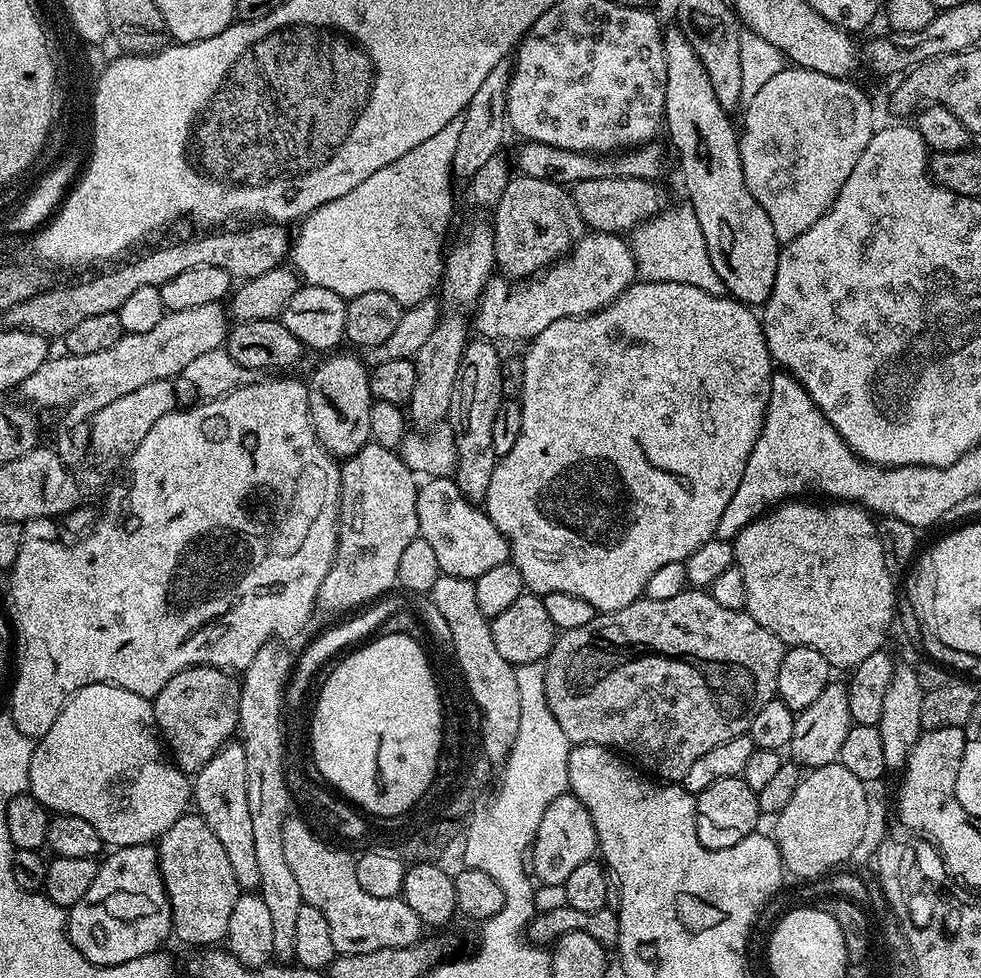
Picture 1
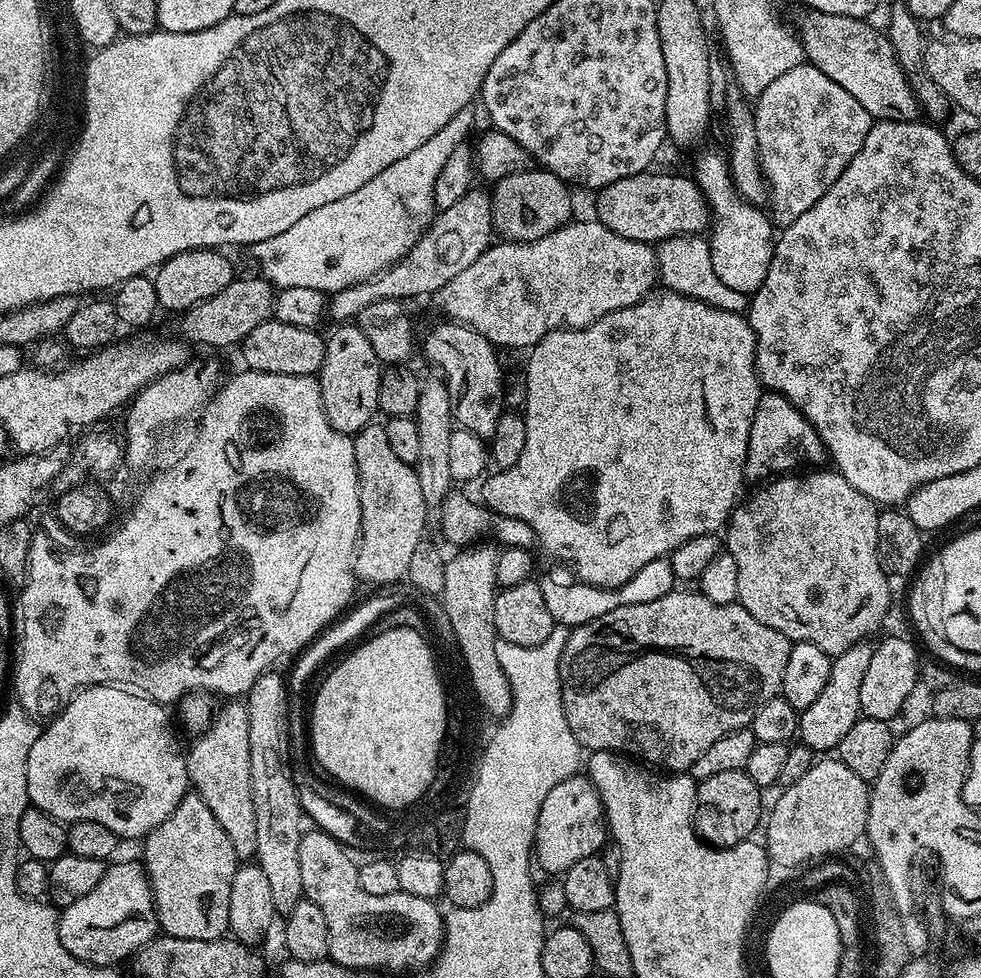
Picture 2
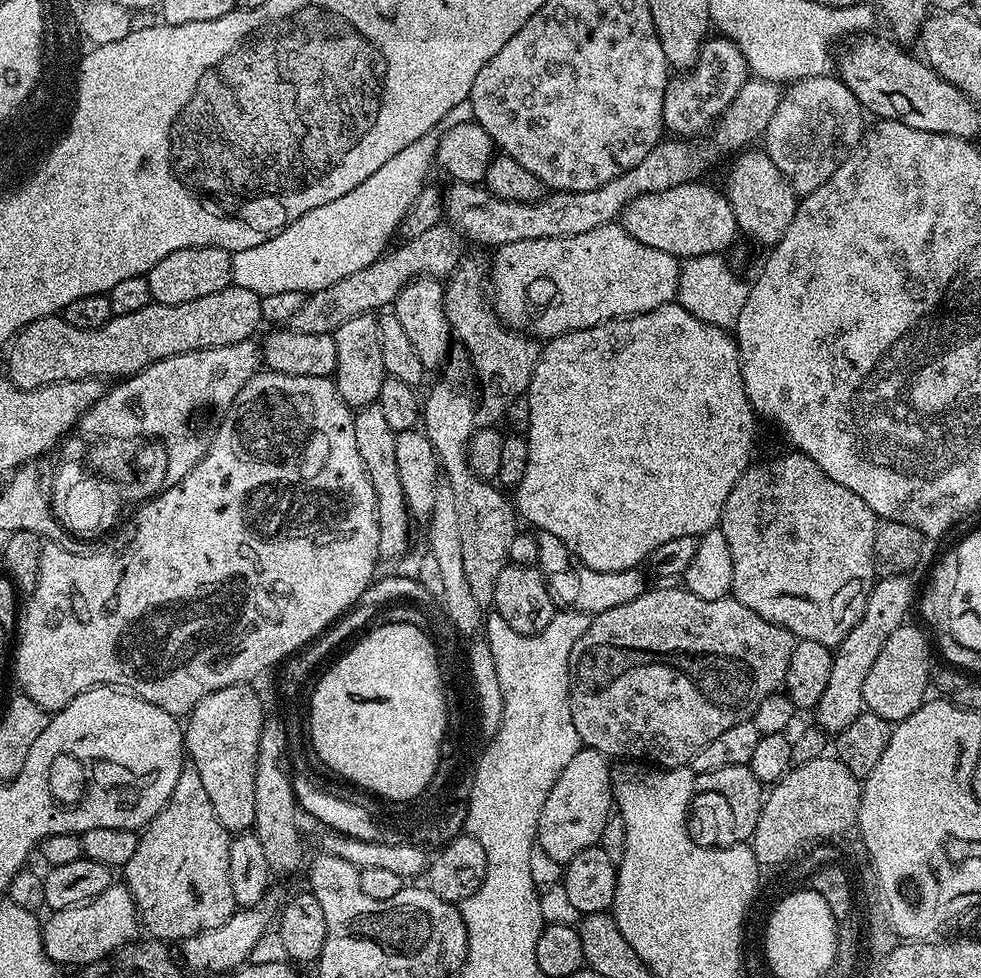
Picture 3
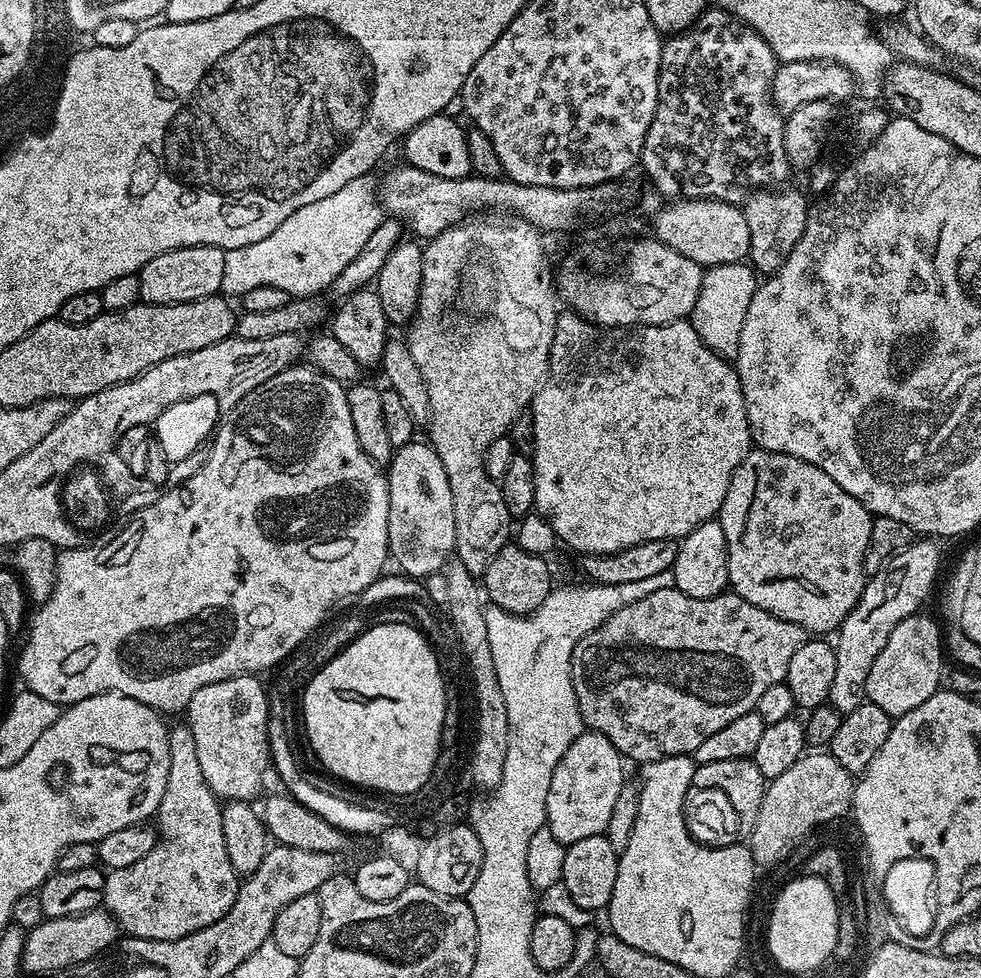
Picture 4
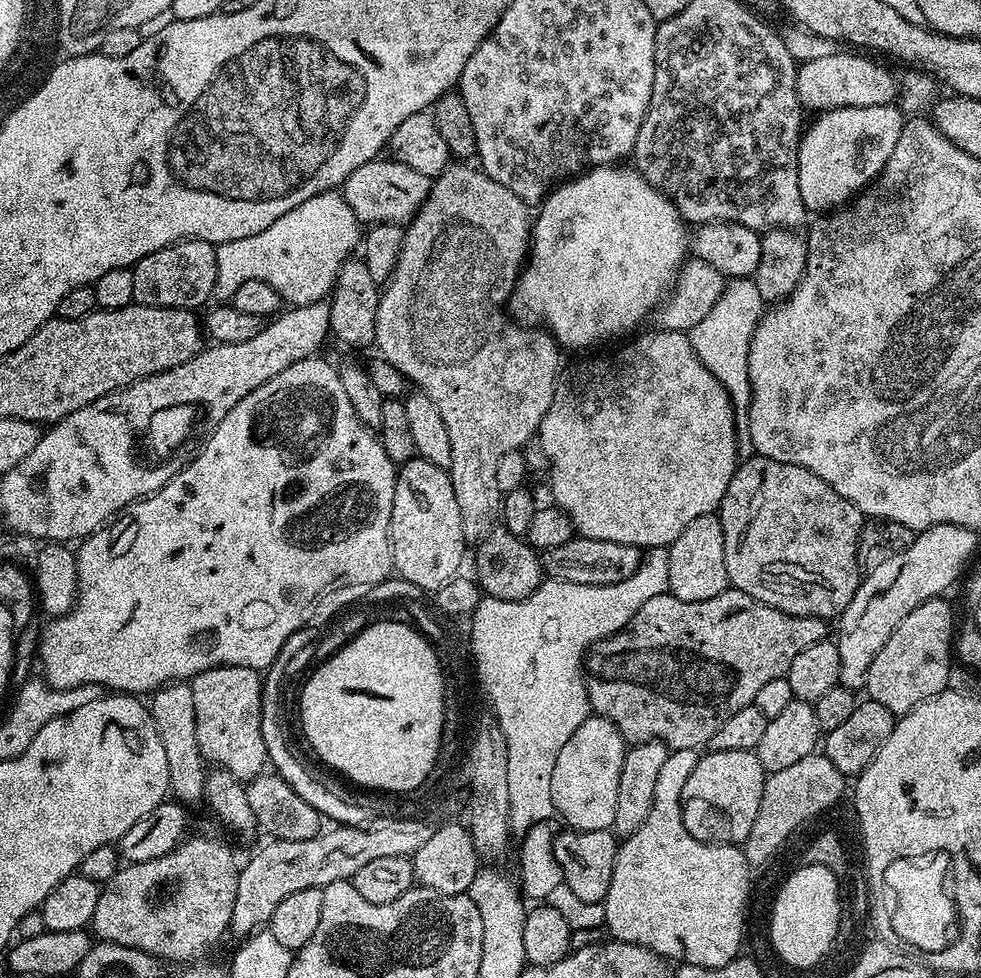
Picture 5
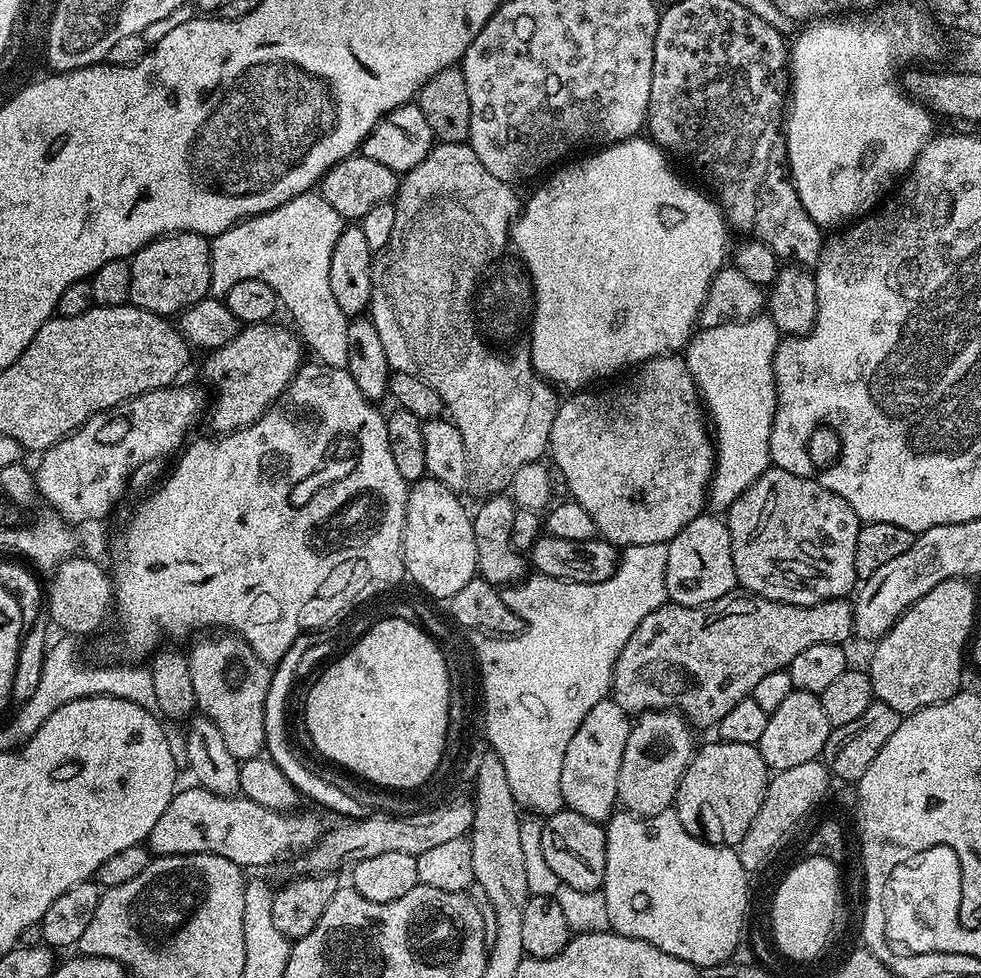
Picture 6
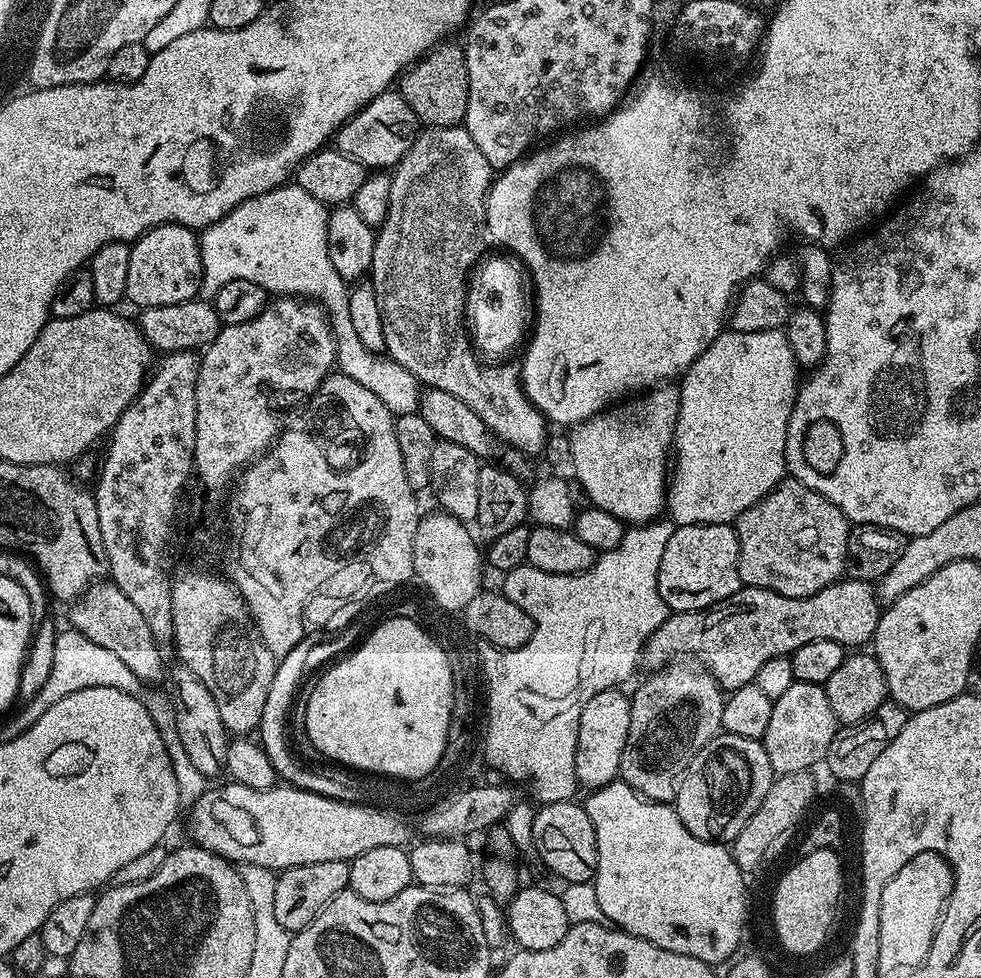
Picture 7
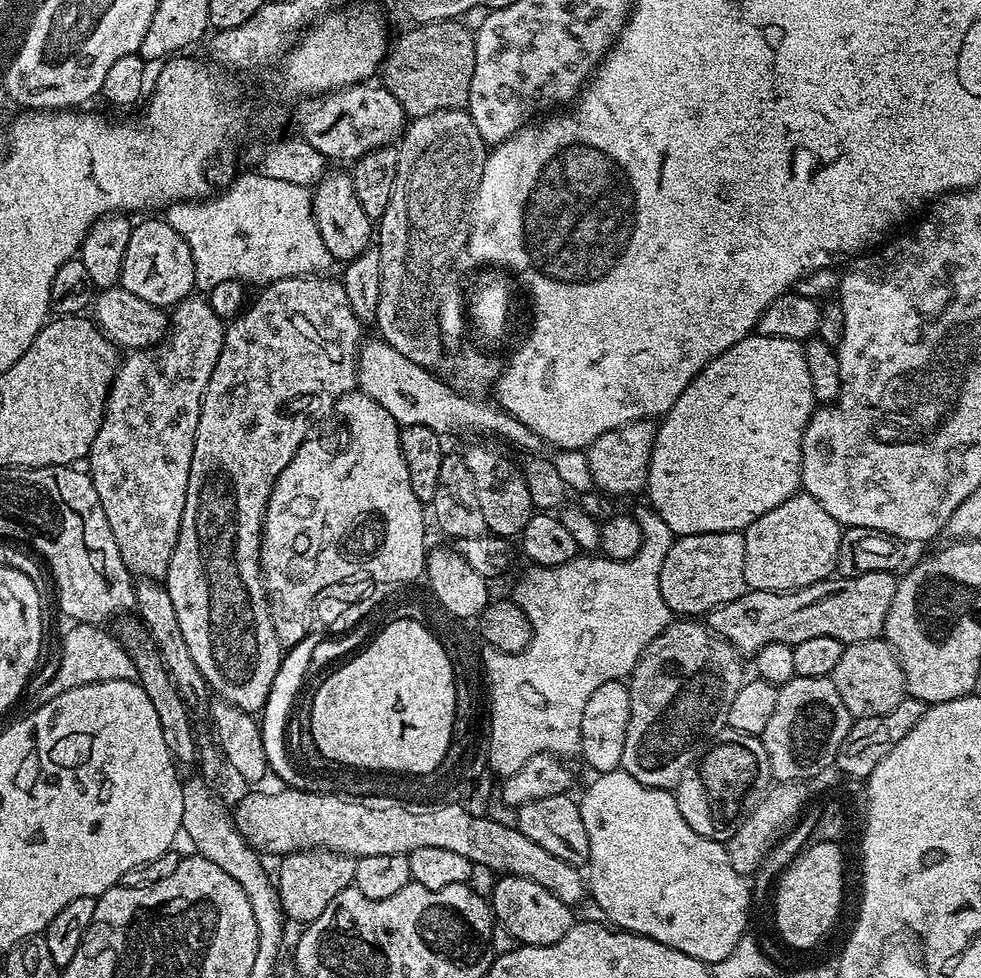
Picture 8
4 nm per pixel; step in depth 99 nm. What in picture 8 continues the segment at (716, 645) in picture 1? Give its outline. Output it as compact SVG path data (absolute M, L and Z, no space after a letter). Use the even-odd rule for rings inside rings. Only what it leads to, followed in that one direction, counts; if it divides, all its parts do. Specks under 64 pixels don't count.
M891 572L829 578L793 592L745 590L734 602L707 613L706 623L717 636L729 640L741 654L754 654L767 644L807 642L809 638L838 638L853 644L875 640L883 633L890 602L894 602L897 577Z

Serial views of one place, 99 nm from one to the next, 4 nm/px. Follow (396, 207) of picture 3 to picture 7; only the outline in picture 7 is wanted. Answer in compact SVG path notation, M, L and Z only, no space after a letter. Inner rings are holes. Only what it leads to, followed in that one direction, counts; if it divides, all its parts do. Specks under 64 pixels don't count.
M289 182L266 194L242 202L230 214L199 233L202 254L200 296L211 298L234 278L258 282L269 294L280 298L307 298L328 313L328 323L336 339L336 368L354 382L366 386L392 411L393 417L410 414L420 407L422 385L406 366L390 358L368 352L350 323L346 281L334 270L326 246L329 209L314 194L306 194Z

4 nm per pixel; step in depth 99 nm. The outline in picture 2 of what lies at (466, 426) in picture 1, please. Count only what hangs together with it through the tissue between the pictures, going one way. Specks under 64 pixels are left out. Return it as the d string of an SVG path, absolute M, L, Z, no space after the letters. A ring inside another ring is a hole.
M440 322L424 336L424 356L441 368L442 379L452 399L454 420L457 425L470 426L481 438L491 437L498 418L506 410L504 389L506 377L500 369L496 345L465 324Z

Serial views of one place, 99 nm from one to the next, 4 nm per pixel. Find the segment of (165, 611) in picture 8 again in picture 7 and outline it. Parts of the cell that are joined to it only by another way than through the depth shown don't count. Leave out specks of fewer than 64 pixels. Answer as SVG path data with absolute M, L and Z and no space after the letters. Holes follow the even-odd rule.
M182 663L175 665L176 669L171 669L170 680L176 683L176 692L174 691L174 703L176 705L176 729L178 730L178 739L182 741L180 752L191 759L199 773L207 778L213 778L225 771L224 763L228 753L228 742L230 733L228 728L222 722L222 713L218 710L218 702L214 702L214 694L206 690L206 682L194 674Z

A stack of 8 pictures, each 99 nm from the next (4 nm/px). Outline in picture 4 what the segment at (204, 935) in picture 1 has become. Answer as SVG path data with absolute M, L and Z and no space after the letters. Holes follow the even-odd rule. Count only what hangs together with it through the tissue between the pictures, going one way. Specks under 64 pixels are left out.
M187 723L169 727L170 774L166 774L166 794L162 794L160 809L154 820L158 825L158 835L154 850L134 862L134 866L113 868L104 877L103 907L111 912L112 919L127 935L155 940L177 940L202 926L218 922L234 906L234 898L242 883L230 866L230 854L226 854L226 838L222 838L221 801L206 786L206 777L198 762L198 750L194 747L194 734Z

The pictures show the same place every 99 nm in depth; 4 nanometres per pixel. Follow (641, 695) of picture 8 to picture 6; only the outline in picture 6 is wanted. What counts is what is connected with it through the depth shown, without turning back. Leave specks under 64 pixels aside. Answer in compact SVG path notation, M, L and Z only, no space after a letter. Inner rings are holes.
M657 710L635 717L622 766L618 770L617 801L634 816L647 818L669 811L676 803L676 791L694 755L693 725L679 712Z

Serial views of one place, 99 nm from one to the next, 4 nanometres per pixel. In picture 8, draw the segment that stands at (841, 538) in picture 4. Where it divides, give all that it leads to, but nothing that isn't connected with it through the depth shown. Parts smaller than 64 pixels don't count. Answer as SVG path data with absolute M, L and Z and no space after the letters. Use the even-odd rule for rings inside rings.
M801 490L796 495L786 498L782 506L774 506L774 510L766 510L762 518L750 522L750 526L743 531L746 546L745 585L754 592L793 592L806 586L814 586L814 582L829 579L836 572L841 531L842 526L834 518L830 518L826 510L822 510L822 506L809 492Z

